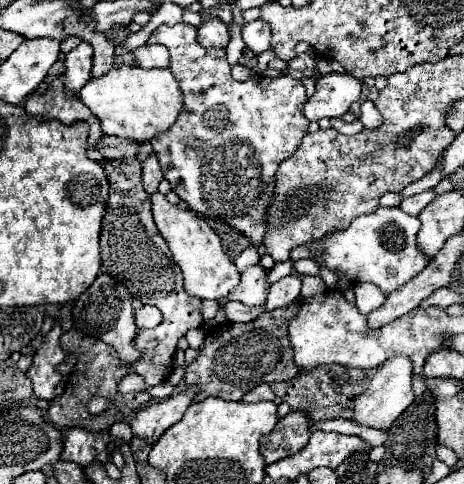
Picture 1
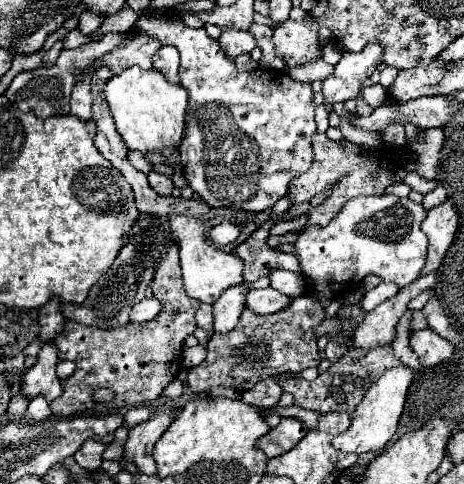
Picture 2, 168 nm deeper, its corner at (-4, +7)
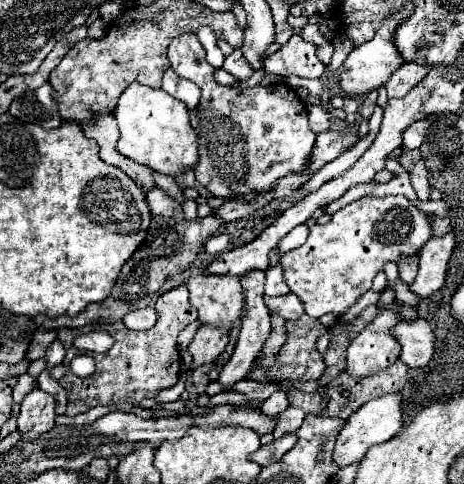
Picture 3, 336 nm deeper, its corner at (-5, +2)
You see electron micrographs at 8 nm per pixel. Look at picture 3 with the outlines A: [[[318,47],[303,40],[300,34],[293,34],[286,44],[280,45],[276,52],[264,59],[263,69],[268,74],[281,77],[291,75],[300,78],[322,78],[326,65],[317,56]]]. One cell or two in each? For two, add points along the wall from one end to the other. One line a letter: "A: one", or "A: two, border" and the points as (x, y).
A: one

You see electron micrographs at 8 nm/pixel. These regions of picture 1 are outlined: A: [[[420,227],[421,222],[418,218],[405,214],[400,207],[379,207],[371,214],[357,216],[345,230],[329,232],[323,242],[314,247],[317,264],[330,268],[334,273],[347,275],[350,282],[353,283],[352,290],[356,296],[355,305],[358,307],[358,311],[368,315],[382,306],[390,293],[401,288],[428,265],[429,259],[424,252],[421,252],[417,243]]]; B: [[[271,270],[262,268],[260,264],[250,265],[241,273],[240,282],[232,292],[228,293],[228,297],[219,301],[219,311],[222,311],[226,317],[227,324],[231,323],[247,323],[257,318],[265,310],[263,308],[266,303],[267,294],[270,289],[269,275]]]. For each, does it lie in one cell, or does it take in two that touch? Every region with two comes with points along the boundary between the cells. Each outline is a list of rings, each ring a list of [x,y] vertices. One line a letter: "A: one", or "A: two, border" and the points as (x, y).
A: two, border (353, 283), (355, 281), (373, 283), (386, 297)
B: two, border (220, 305), (224, 301), (236, 299), (250, 306), (260, 305), (262, 307)

